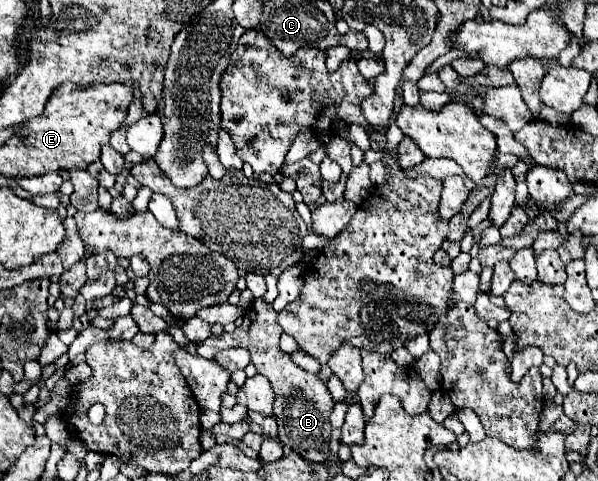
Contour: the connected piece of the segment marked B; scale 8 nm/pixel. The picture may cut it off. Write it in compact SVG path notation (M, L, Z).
M254 299L252 307L242 317L242 325L234 333L222 333L220 341L236 341L234 345L240 345L250 351L250 361L256 365L260 375L266 375L272 383L272 389L276 393L276 409L274 417L278 419L278 437L286 447L292 447L300 457L304 457L310 463L324 463L330 455L328 441L330 441L330 413L334 409L334 401L328 393L328 387L320 381L318 373L308 373L292 363L290 355L282 353L278 349L278 337L282 333L276 311L272 305L264 303L262 299Z

